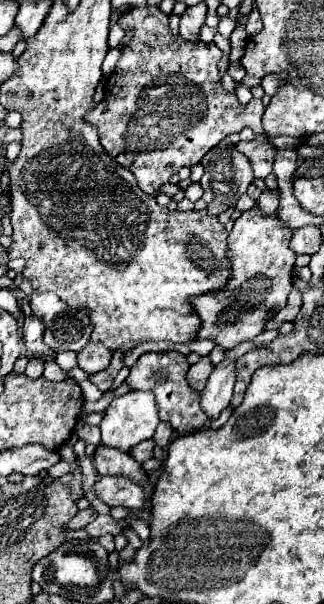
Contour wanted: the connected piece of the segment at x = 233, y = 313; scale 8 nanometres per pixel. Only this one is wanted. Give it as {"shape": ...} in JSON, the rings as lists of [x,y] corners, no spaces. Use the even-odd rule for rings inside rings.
{"shape":[[[258,209],[244,211],[240,219],[234,221],[228,235],[228,283],[220,291],[192,299],[192,307],[202,321],[196,333],[198,339],[210,339],[224,349],[232,349],[266,331],[268,317],[286,305],[286,297],[292,291],[296,253],[288,247],[290,237],[292,231],[284,227],[276,215],[264,217]]]}

